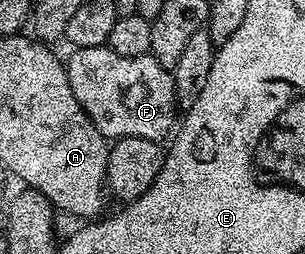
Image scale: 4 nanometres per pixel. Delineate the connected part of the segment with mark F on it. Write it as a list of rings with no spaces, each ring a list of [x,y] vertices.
[[[106,46],[76,48],[70,54],[65,60],[69,86],[73,86],[77,102],[81,102],[100,134],[108,138],[128,136],[162,141],[163,135],[176,127],[175,77],[154,56],[121,58],[121,54]]]

